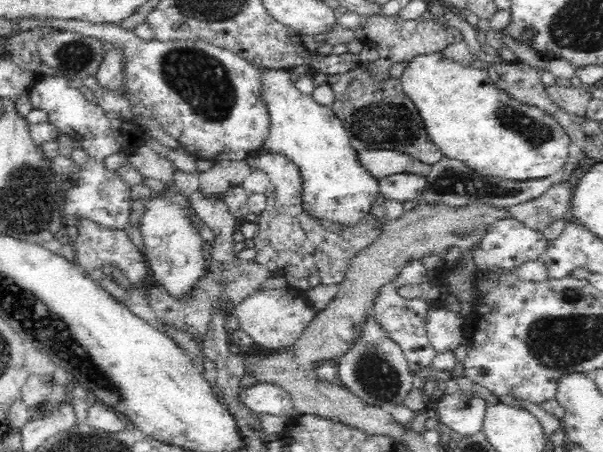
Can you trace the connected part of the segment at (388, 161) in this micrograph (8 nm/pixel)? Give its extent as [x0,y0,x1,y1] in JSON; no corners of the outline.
[359,149,431,180]

